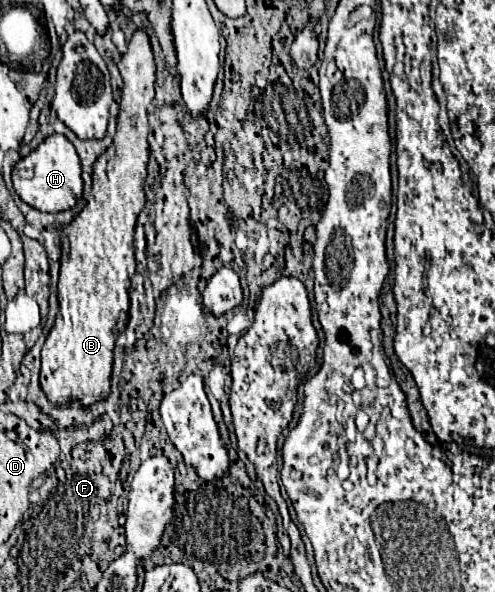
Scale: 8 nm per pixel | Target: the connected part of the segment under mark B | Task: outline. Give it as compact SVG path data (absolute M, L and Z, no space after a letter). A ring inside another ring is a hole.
M143 28L135 30L127 52L123 54L121 62L117 64L123 76L123 90L119 102L119 116L117 116L117 134L113 138L111 148L99 156L93 164L93 202L95 206L85 206L73 220L63 228L61 234L61 272L58 280L59 312L55 319L55 326L51 328L45 346L41 350L41 388L47 398L61 406L69 398L79 398L85 406L93 404L99 398L109 394L109 380L111 380L111 366L113 366L113 346L117 336L125 330L127 322L121 322L129 314L129 268L135 262L135 246L133 246L133 232L139 212L145 206L145 176L147 176L147 158L149 158L149 124L147 124L147 106L151 104L155 92L155 62L149 36Z

